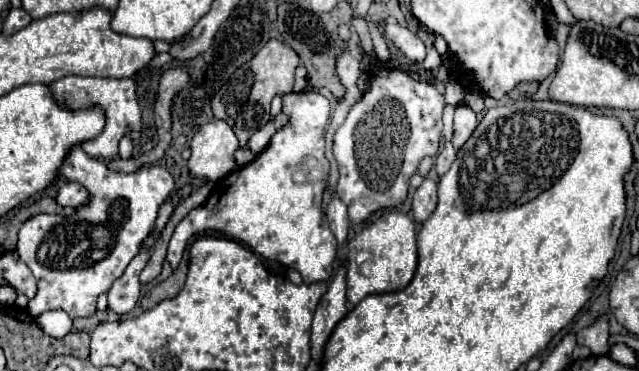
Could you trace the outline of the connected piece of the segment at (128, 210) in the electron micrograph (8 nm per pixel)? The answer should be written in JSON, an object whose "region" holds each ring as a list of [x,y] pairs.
{"region":[[[73,146],[73,150],[65,158],[59,172],[67,180],[85,184],[85,188],[89,190],[89,200],[87,200],[87,204],[83,204],[75,210],[75,214],[71,216],[71,222],[67,216],[37,214],[21,226],[17,254],[31,268],[31,272],[37,280],[37,286],[39,286],[37,296],[33,300],[29,300],[27,310],[33,318],[37,318],[39,314],[43,314],[47,310],[65,310],[71,318],[91,318],[95,314],[97,296],[101,292],[109,292],[111,284],[119,276],[123,276],[127,264],[139,254],[139,248],[143,248],[143,240],[147,236],[151,236],[159,208],[175,190],[175,182],[173,182],[173,176],[169,174],[169,170],[154,164],[143,166],[131,174],[115,172],[115,170],[107,168],[105,162],[87,156],[81,150],[81,146]]]}

